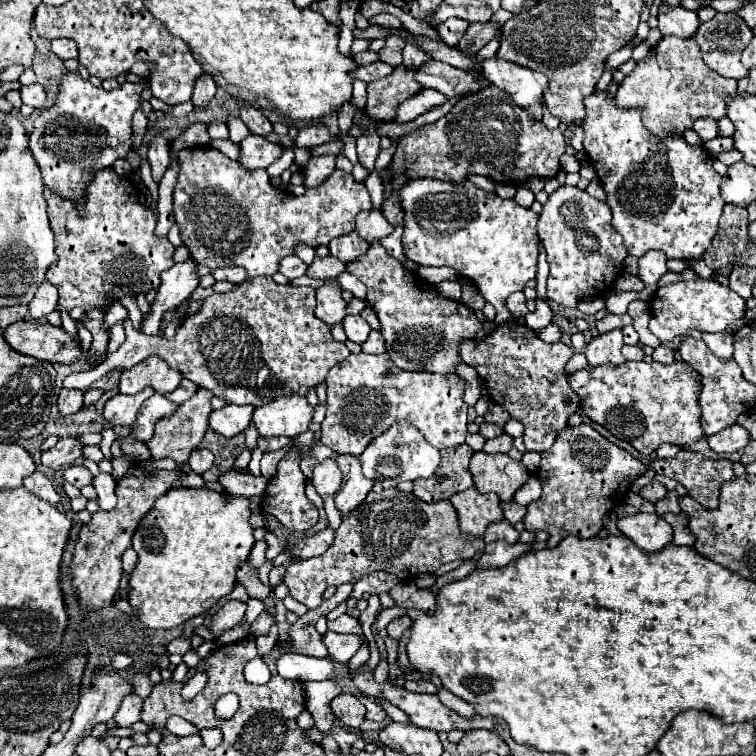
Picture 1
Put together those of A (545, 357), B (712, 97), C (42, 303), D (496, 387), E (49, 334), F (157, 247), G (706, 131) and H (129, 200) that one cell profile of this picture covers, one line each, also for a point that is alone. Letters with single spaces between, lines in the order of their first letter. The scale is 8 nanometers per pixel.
A D
B
C
E
F H
G

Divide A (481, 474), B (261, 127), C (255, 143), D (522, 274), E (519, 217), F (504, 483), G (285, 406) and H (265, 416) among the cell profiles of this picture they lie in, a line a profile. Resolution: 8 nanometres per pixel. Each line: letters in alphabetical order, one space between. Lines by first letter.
A F
B
C
D E
G H

